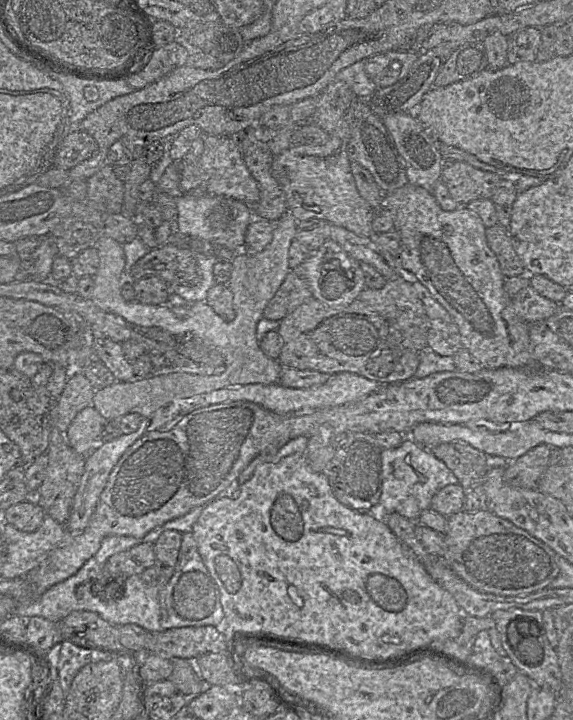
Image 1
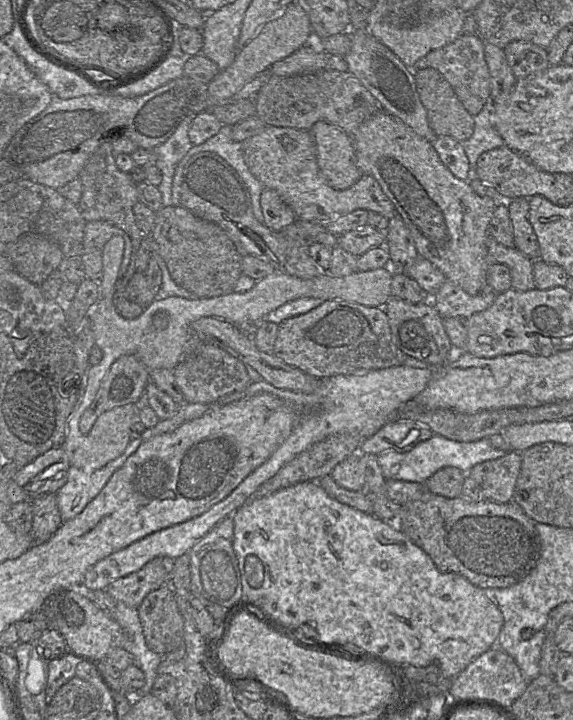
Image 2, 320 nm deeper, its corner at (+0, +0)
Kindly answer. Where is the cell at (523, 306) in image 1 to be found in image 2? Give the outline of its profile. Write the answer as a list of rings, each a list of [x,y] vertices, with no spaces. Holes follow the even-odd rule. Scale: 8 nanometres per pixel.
[[[493,238],[487,240],[487,264],[501,263],[510,269],[511,287],[519,291],[536,288],[533,279],[533,260],[516,247],[506,247]]]

